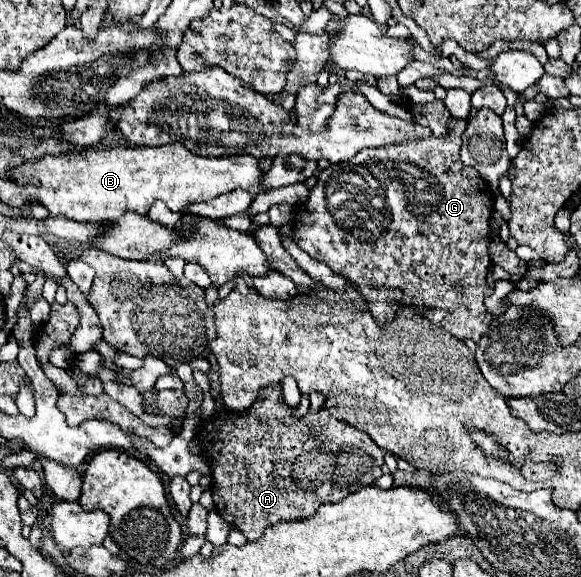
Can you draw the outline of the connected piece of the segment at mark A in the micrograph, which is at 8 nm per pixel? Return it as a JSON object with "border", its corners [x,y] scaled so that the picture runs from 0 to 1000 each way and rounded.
{"border":[[[480,669],[449,672],[439,700],[429,711],[380,711],[367,728],[353,728],[346,735],[353,780],[367,766],[387,769],[377,780],[377,790],[363,797],[363,856],[370,884],[387,905],[418,922],[425,936],[446,936],[456,915],[463,915],[466,908],[528,898],[542,887],[542,877],[583,870],[597,856],[608,856],[618,846],[642,839],[642,832],[649,828],[649,821],[642,821],[639,811],[621,804],[621,794],[639,794],[632,783],[645,780],[642,763],[632,752],[597,738],[594,731],[577,728],[570,718],[563,718],[563,711],[528,714],[522,724],[504,724],[501,707],[491,704],[480,679]]]}

